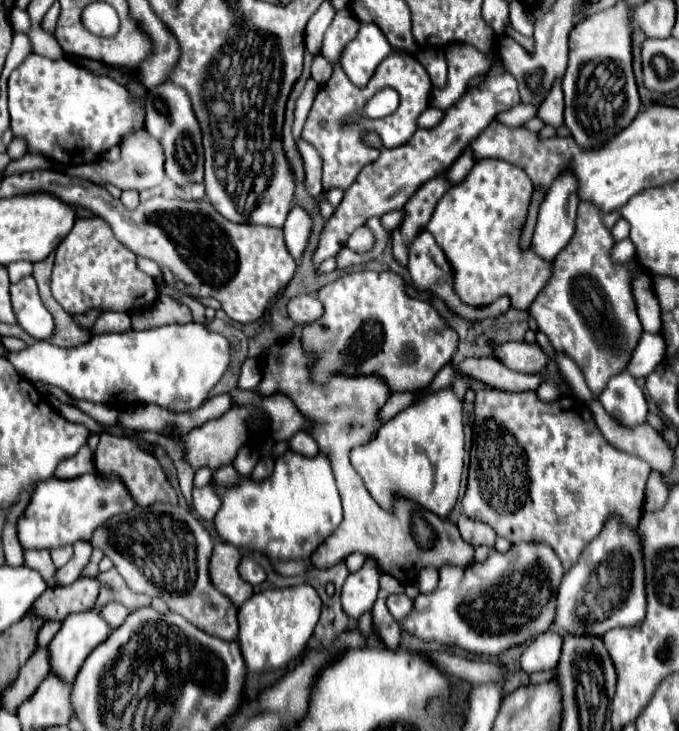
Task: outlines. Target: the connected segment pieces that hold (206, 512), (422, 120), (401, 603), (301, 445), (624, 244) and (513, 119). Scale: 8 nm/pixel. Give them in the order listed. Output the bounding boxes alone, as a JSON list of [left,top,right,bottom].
[[193,484,221,522],[417,108,443,128],[387,594,413,620],[289,432,319,458],[611,238,635,264],[497,103,538,127]]

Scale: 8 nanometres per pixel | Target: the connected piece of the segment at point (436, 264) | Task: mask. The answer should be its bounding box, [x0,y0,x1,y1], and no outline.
[407,230,509,320]

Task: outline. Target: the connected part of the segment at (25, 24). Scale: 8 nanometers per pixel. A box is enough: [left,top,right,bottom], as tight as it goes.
[9,8,29,32]

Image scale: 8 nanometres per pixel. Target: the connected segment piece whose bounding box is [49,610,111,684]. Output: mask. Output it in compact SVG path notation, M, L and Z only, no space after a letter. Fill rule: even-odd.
M87 610L87 612L79 612L79 614L71 614L65 618L63 628L57 632L57 636L51 640L51 674L55 676L63 676L63 680L67 680L69 684L75 680L79 668L83 666L83 660L101 644L107 640L107 636L111 634L111 626L103 620L103 616L95 610Z

